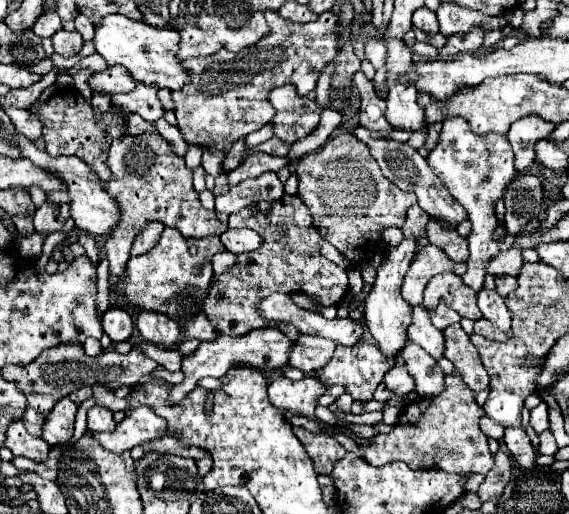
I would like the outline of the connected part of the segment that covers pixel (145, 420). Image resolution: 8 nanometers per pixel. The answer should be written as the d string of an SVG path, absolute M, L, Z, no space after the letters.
M137 407L127 413L127 417L117 423L111 433L97 433L97 441L113 453L133 449L135 445L155 441L167 435L165 419L161 419L151 407Z

